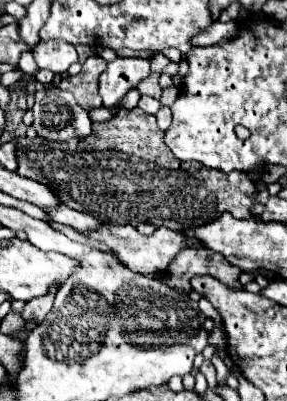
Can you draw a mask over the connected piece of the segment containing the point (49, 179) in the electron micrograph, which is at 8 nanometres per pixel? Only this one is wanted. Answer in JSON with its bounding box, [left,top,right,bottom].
[17,107,253,231]

